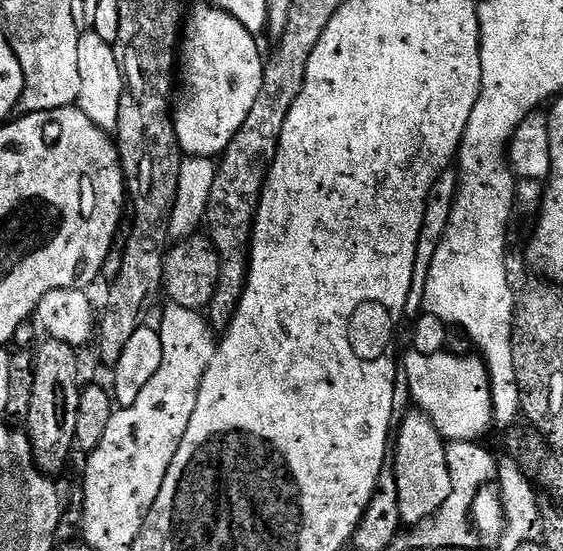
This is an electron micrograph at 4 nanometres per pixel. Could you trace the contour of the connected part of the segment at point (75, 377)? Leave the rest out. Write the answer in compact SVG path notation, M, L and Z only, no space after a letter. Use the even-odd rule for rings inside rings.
M46 338L41 348L36 348L33 364L35 389L27 418L27 434L33 445L33 456L38 467L46 473L61 471L69 463L69 454L77 443L77 422L81 400L81 367L77 364L78 348L63 339Z

